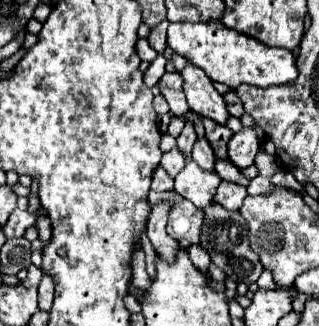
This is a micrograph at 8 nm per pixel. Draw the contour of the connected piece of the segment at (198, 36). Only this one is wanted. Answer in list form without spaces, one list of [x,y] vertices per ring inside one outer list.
[[[220,20],[206,24],[190,24],[178,22],[168,26],[168,46],[190,60],[194,66],[202,68],[210,80],[222,82],[236,90],[240,84],[252,84],[258,88],[270,88],[278,84],[292,84],[298,78],[296,56],[286,48],[270,48],[252,36],[242,32],[234,32],[226,28]]]

